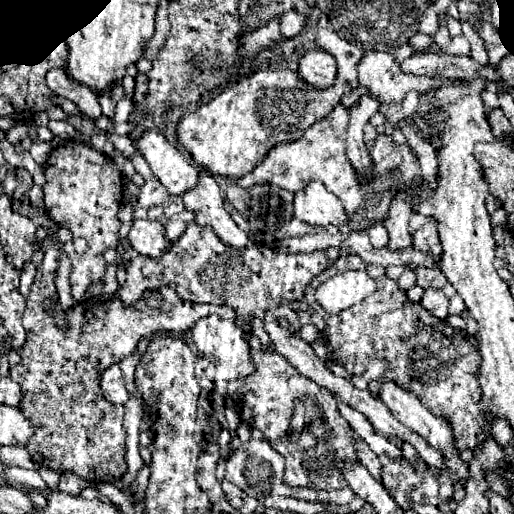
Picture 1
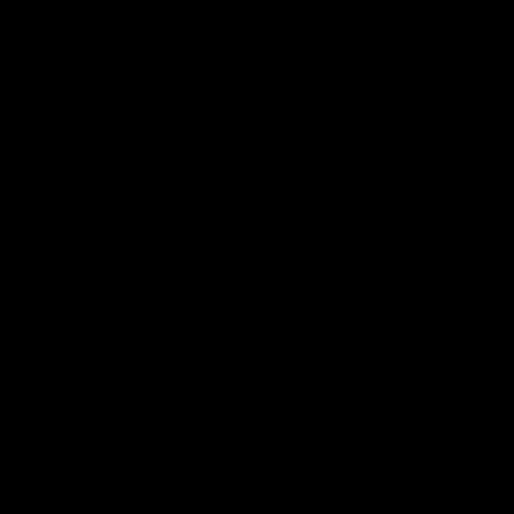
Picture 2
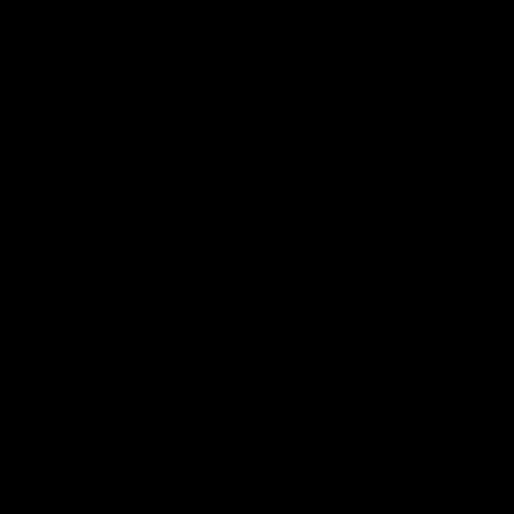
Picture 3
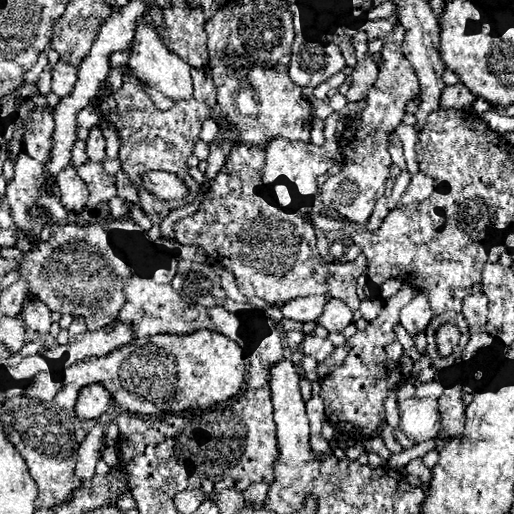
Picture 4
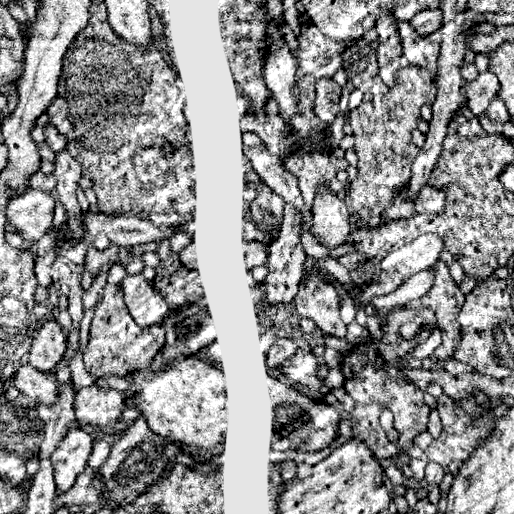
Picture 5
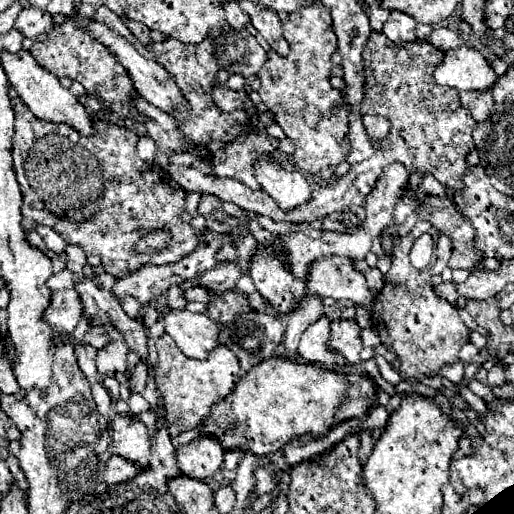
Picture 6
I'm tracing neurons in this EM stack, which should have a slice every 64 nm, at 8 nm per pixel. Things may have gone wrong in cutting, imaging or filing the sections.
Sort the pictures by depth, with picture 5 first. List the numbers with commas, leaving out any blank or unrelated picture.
5, 6, 1, 4

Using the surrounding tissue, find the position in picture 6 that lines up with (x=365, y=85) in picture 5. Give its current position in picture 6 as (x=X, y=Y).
(x=257, y=62)

